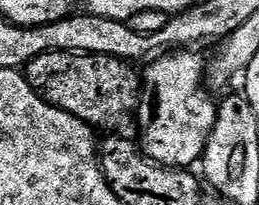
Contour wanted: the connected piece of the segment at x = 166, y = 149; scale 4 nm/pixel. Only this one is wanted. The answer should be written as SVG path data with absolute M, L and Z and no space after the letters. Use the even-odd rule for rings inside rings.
M176 49L153 58L142 71L142 90L134 112L134 123L140 126L138 146L161 167L188 169L191 163L199 164L216 124L218 103L204 88L204 59L200 55L192 49Z

